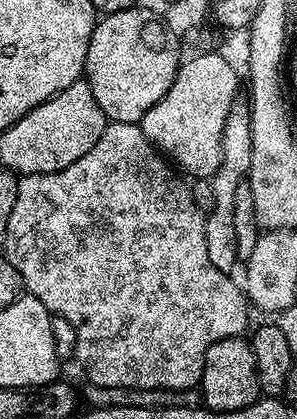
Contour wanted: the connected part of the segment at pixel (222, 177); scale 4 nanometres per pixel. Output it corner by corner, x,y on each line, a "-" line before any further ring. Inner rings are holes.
244,102
233,105
229,120
225,122
225,137
221,164
211,177
215,207
205,216
205,240
207,241
207,258
215,269
226,273
232,272
233,266
239,263
235,249
235,192
239,185
246,182
251,169
251,125
249,124
249,108

